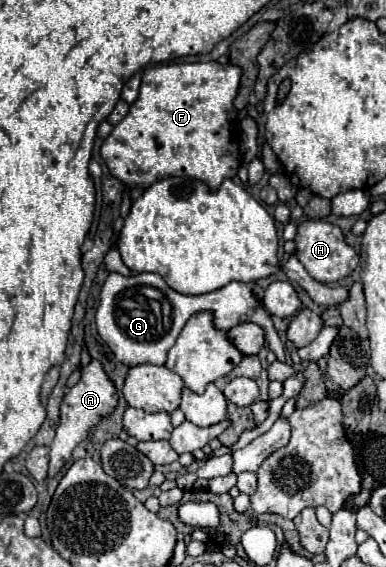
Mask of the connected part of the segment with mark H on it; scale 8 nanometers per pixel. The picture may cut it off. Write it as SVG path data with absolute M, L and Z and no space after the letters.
M305 220L305 222L301 222L299 228L297 228L295 242L297 242L295 256L305 266L309 276L315 278L321 284L331 284L331 282L337 282L341 278L349 276L359 264L359 254L345 242L339 226L335 226L331 222L325 222L325 220Z

